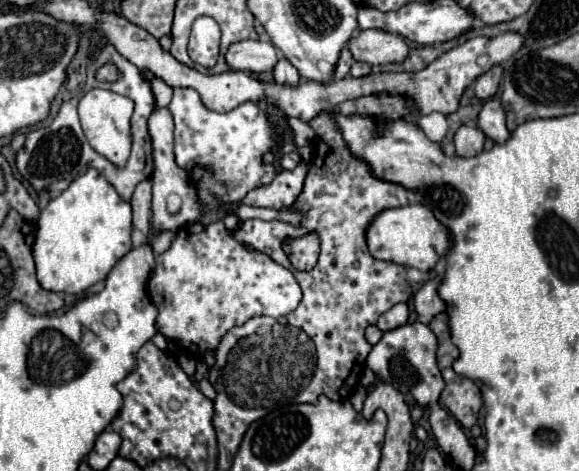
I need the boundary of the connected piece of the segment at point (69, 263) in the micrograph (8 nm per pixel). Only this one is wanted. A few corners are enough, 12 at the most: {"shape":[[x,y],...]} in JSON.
{"shape":[[88,169],[40,213],[40,285],[86,291],[132,249],[130,203]]}

